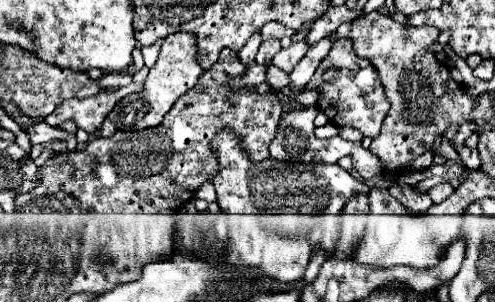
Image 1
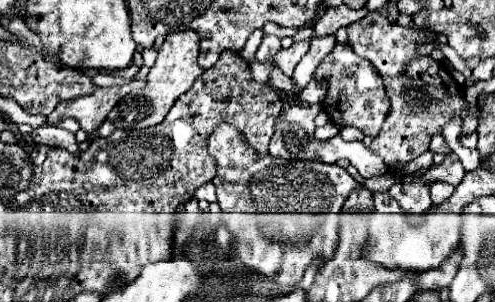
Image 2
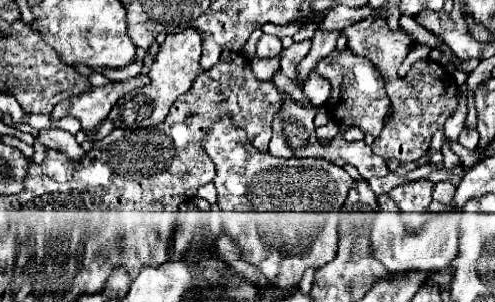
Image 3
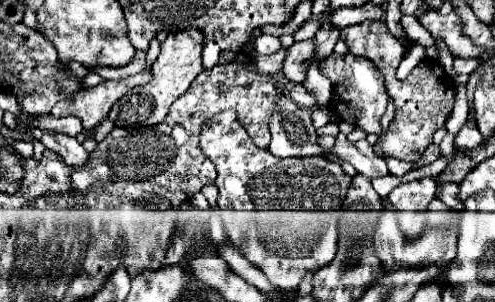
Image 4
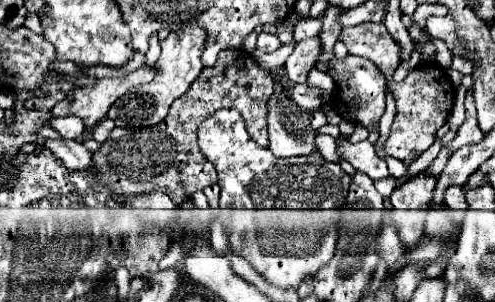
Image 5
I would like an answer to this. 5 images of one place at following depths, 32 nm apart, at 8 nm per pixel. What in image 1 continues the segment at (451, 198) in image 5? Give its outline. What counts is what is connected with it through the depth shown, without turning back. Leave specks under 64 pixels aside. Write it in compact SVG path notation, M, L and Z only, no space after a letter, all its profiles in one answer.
M436 184L434 188L428 190L428 194L430 194L430 198L432 198L434 204L440 204L440 202L446 200L452 192L454 192L454 188L452 188L450 184Z

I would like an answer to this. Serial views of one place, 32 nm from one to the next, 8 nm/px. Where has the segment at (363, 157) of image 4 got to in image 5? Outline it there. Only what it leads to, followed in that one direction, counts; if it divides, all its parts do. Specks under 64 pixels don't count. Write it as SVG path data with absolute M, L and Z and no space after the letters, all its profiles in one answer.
M340 138L338 152L344 154L344 158L346 158L356 170L368 174L372 180L380 180L380 178L388 178L388 176L390 176L386 162L376 156L374 146L372 146L368 140L362 140L362 142L358 142L358 144L352 144L352 142Z

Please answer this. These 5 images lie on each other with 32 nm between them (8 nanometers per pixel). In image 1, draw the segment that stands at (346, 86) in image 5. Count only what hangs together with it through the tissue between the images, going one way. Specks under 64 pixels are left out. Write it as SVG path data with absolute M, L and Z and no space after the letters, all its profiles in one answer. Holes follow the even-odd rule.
M348 38L334 42L332 52L328 52L328 56L320 62L316 76L312 76L312 82L306 88L316 88L322 92L318 106L332 120L332 124L352 126L370 138L376 138L380 134L380 126L390 108L390 102L382 90L382 82L376 68L372 68L368 60L356 56L352 42ZM330 68L336 68L336 76L326 82L324 72Z

